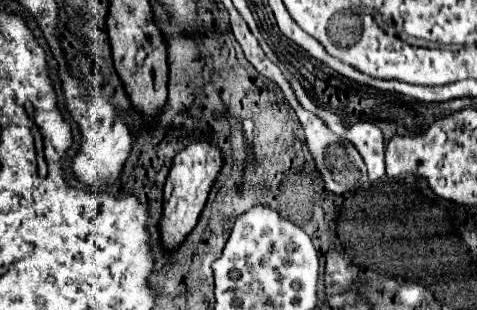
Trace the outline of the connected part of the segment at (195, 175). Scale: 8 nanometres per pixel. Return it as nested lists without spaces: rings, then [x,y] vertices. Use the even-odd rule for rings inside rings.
[[[198,139],[190,143],[184,151],[176,153],[164,185],[164,215],[160,221],[160,239],[166,249],[176,249],[186,239],[186,235],[194,229],[206,205],[208,193],[218,173],[222,171],[222,165],[224,165],[222,151],[216,147],[212,139]]]

